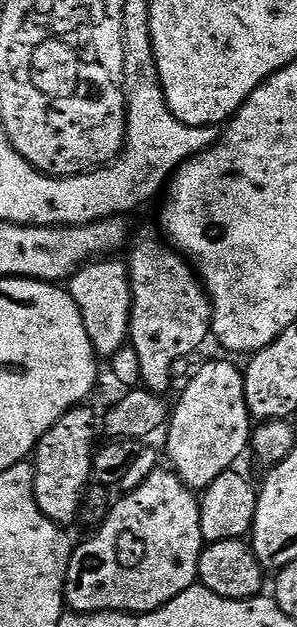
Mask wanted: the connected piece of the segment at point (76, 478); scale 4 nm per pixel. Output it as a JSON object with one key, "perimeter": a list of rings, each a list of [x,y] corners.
{"perimeter":[[[86,404],[76,405],[74,409],[61,415],[49,431],[35,445],[33,464],[33,491],[37,507],[53,523],[64,527],[70,526],[70,521],[79,513],[83,505],[83,496],[87,493],[87,484],[92,484],[91,458],[94,457],[97,448],[95,441],[95,425],[97,429],[97,417]]]}

